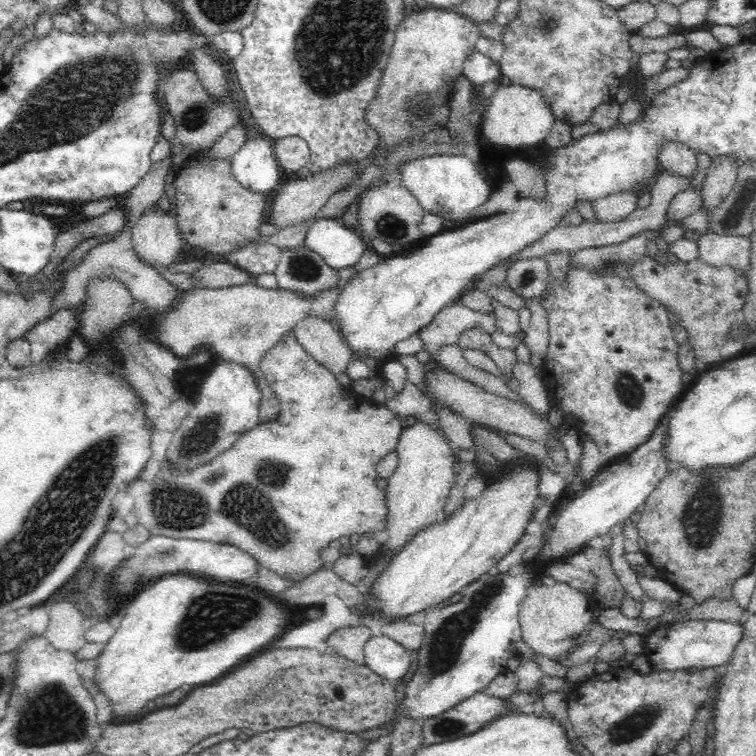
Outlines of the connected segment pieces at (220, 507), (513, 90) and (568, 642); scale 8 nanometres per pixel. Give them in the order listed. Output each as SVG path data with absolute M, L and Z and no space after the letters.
M293 329L284 331L282 338L265 350L265 354L261 357L259 363L268 386L270 386L280 403L280 413L277 414L276 420L266 423L260 422L254 425L248 432L244 432L227 451L221 452L210 462L193 468L191 471L186 471L184 474L173 474L169 470L165 458L161 461L156 461L157 471L150 482L137 476L124 490L133 498L133 508L138 518L138 524L147 528L151 536L229 544L229 547L236 547L238 551L244 552L250 558L256 558L260 566L264 566L266 571L270 571L272 575L280 577L286 583L298 583L326 566L321 559L320 551L327 548L330 541L340 540L344 536L350 537L354 533L361 536L364 533L370 533L375 538L383 539L384 532L387 532L386 526L388 526L388 508L386 492L383 491L382 483L378 481L376 466L383 456L395 450L403 428L400 425L399 416L388 407L380 406L380 408L376 408L375 402L364 406L364 404L360 404L360 400L354 394L350 396L350 392L344 390L344 386L340 384L336 376L327 368L318 364L314 358L298 345Z
M502 86L486 104L486 114L480 124L480 136L496 148L522 148L542 142L557 121L540 93L522 86Z
M557 582L549 588L542 584L532 586L524 598L519 607L521 638L534 655L542 654L549 659L566 656L575 649L575 640L584 632L584 628L595 620L588 598L565 583Z

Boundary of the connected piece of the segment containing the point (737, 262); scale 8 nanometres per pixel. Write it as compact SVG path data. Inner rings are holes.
M708 231L696 240L698 257L710 265L732 264L732 267L743 271L749 260L750 236L719 235Z

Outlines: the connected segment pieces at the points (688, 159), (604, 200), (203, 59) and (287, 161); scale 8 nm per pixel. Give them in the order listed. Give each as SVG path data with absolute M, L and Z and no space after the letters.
M665 141L660 145L660 154L658 162L663 170L675 176L683 176L687 181L694 183L694 177L697 173L696 157L691 148L684 143L672 143Z
M616 190L612 194L596 198L590 204L600 222L616 222L628 218L637 210L638 198L632 190Z
M206 47L192 50L192 58L190 61L194 63L194 73L198 76L200 83L204 85L204 89L208 90L210 97L220 101L224 96L226 85L226 70L222 69L221 62L214 61L211 49Z
M298 136L285 137L273 144L275 159L278 160L284 172L298 172L300 168L309 166L310 149L302 138Z

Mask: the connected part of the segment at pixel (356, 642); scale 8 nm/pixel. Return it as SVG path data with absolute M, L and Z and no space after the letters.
M344 627L330 636L328 649L358 664L365 664L363 648L365 642L372 638L368 627Z

